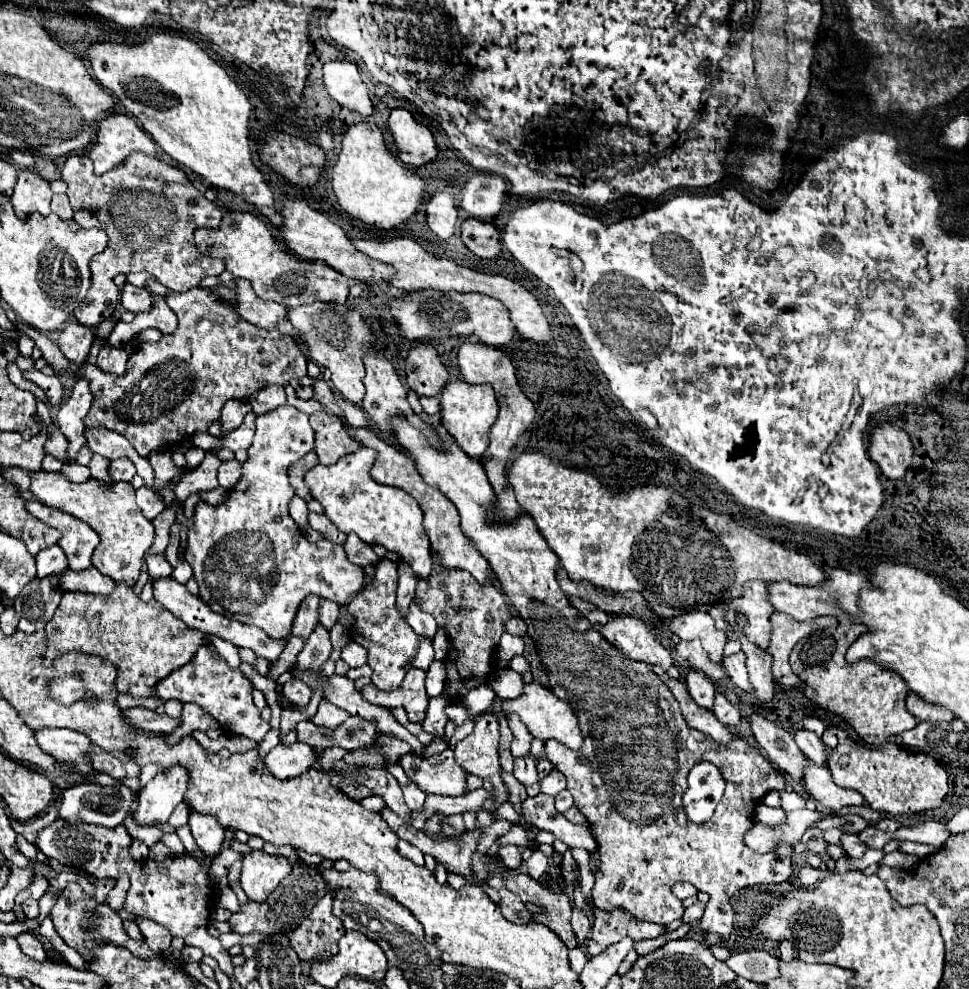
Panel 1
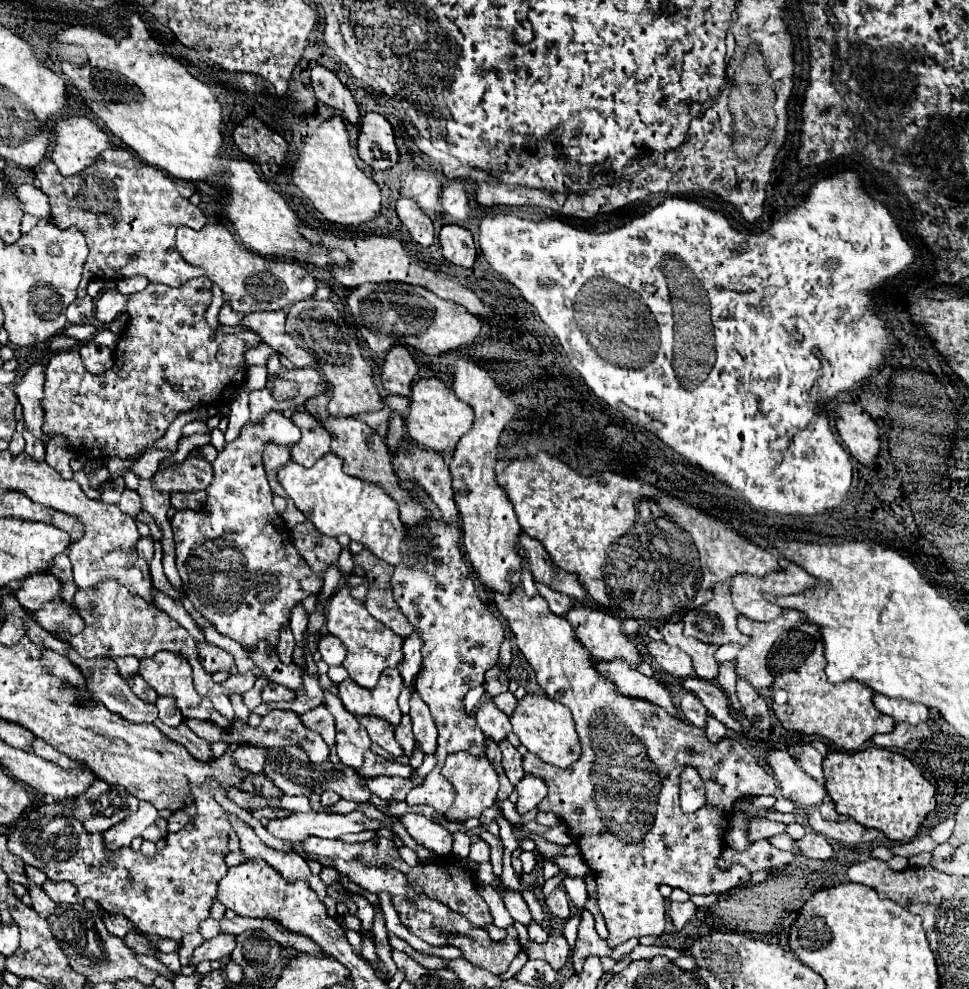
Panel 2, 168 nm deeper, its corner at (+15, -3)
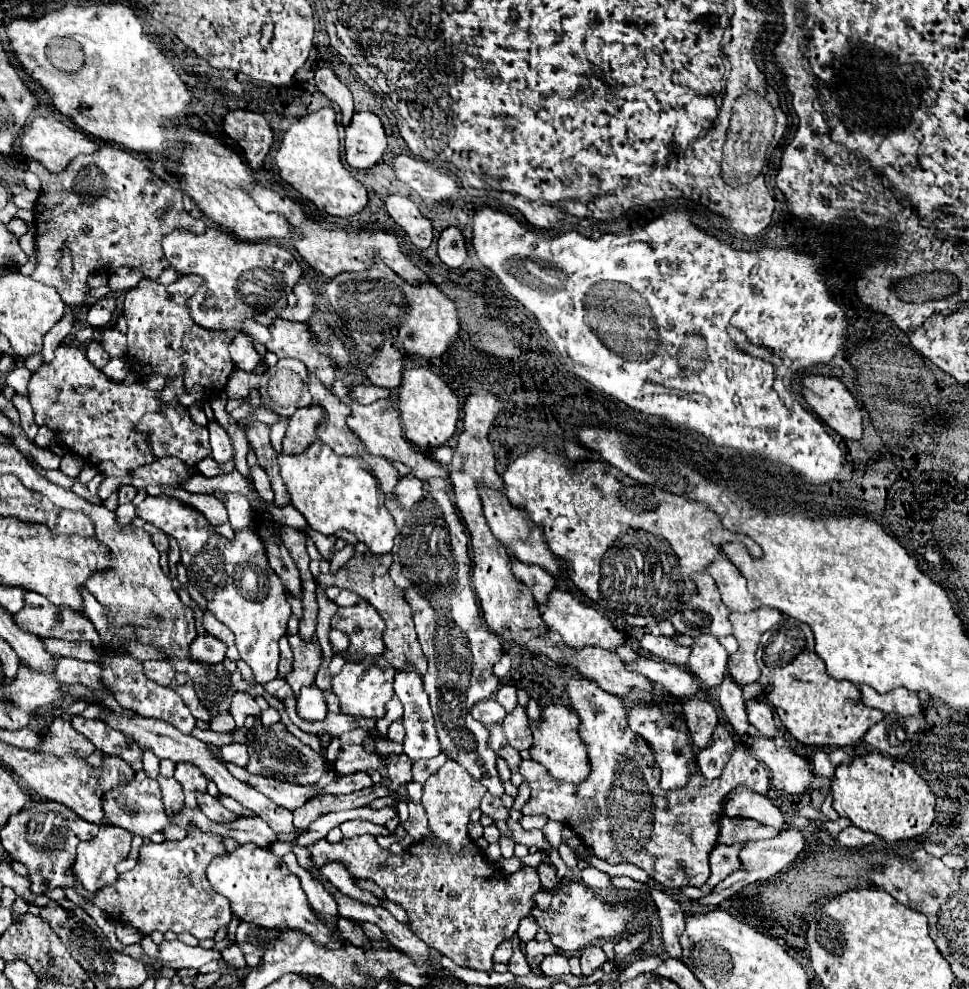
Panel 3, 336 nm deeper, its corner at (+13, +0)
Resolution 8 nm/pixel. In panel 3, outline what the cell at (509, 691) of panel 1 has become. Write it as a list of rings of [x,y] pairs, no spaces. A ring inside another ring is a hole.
[[[520,705],[512,713],[506,715],[506,719],[502,721],[502,729],[504,729],[504,735],[506,735],[508,743],[516,751],[530,749],[532,733],[530,733],[530,727],[528,727],[528,717],[526,717],[526,713]]]

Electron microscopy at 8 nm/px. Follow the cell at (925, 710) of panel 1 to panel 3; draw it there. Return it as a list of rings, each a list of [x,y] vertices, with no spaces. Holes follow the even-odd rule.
[[[860,685],[860,697],[866,707],[880,709],[882,713],[900,713],[900,715],[916,715],[920,713],[920,701],[916,693],[908,689],[892,689],[890,693],[876,693],[868,685]]]

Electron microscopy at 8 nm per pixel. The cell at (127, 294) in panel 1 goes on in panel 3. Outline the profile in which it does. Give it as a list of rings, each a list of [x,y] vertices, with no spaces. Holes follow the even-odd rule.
[[[102,297],[88,309],[86,323],[90,327],[104,327],[110,323],[114,313],[116,313],[116,299],[114,297]]]

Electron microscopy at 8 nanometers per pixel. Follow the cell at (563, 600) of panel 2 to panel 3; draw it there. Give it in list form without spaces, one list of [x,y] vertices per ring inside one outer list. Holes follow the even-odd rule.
[[[510,553],[512,561],[512,573],[516,575],[516,579],[520,579],[534,595],[536,603],[544,603],[544,599],[548,597],[548,591],[554,589],[554,577],[550,573],[546,573],[542,567],[536,567],[536,565],[526,565],[522,561],[518,561],[514,557],[514,553]]]

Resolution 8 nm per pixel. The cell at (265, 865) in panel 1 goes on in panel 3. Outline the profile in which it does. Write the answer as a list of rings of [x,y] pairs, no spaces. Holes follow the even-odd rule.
[[[252,843],[240,845],[236,851],[224,853],[224,857],[214,857],[214,861],[206,869],[206,879],[216,893],[224,895],[230,901],[232,913],[240,921],[254,923],[272,931],[278,931],[282,927],[304,929],[318,945],[342,947],[342,943],[334,937],[332,929],[314,915],[306,893],[300,887],[300,879],[292,875],[286,863],[272,851]]]

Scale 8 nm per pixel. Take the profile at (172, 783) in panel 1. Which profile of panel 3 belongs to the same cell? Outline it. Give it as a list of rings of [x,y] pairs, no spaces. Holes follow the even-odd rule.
[[[100,827],[100,833],[90,841],[78,845],[78,855],[74,861],[74,875],[82,887],[90,893],[100,891],[106,885],[114,885],[118,873],[116,865],[126,859],[130,851],[132,835],[122,827]]]

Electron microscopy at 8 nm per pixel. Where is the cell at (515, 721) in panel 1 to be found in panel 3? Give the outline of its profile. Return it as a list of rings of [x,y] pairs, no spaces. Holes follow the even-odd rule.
[[[488,699],[488,701],[480,701],[470,709],[472,717],[478,719],[482,725],[492,727],[494,723],[500,723],[506,717],[506,711],[502,709],[502,705],[496,699]]]

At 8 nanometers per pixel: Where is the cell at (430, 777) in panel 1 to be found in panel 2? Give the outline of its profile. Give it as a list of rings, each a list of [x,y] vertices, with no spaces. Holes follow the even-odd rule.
[[[368,750],[364,754],[364,764],[362,768],[358,768],[358,772],[366,778],[374,778],[374,776],[400,776],[406,778],[412,776],[412,772],[416,772],[410,764],[398,764],[398,762],[390,762],[378,754],[374,754],[372,750]]]

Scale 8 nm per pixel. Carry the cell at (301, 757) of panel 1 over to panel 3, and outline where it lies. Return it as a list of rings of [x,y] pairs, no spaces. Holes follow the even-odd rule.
[[[240,743],[218,747],[218,755],[224,763],[234,763],[238,767],[246,767],[248,763],[248,749],[246,745],[240,745]]]

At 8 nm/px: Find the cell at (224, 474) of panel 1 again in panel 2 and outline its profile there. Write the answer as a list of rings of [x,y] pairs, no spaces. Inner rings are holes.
[[[186,458],[178,466],[172,466],[154,476],[154,488],[160,492],[198,492],[206,490],[212,484],[212,464],[202,458]]]

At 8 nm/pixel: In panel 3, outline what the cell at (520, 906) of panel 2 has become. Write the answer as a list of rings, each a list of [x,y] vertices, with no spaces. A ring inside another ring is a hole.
[[[526,917],[526,919],[522,919],[522,921],[520,921],[518,939],[520,939],[522,943],[528,943],[528,941],[532,941],[536,933],[538,933],[538,925],[534,923],[534,919],[532,919],[532,917]]]

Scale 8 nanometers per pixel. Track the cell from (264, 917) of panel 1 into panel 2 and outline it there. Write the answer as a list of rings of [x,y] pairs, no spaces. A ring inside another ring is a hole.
[[[220,932],[212,940],[204,940],[202,946],[194,950],[192,964],[200,964],[202,960],[222,960],[232,954],[232,948],[236,948],[236,936],[228,932]]]

